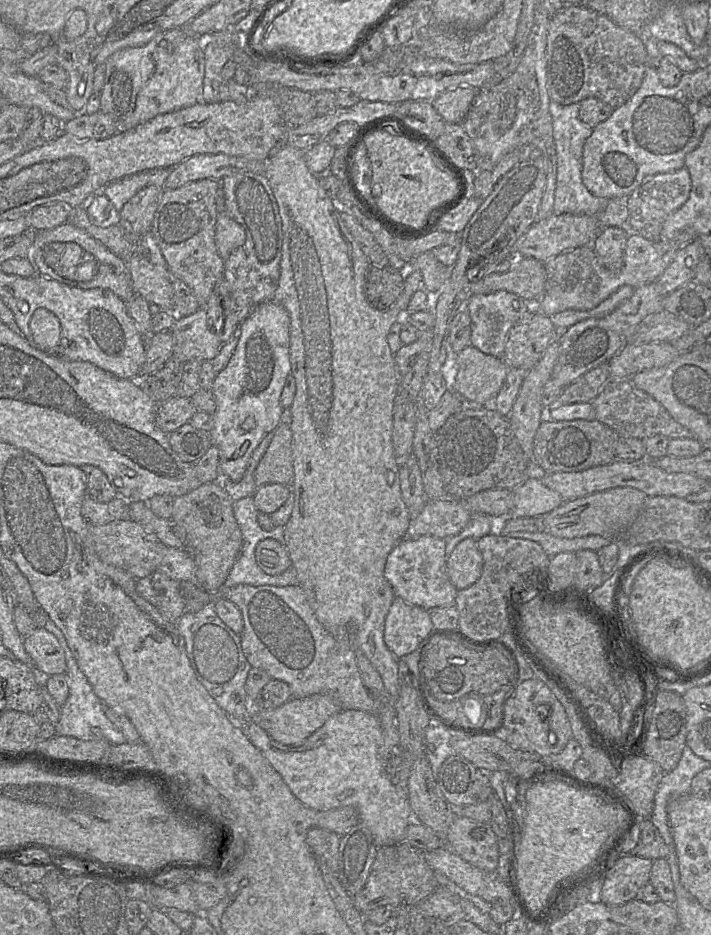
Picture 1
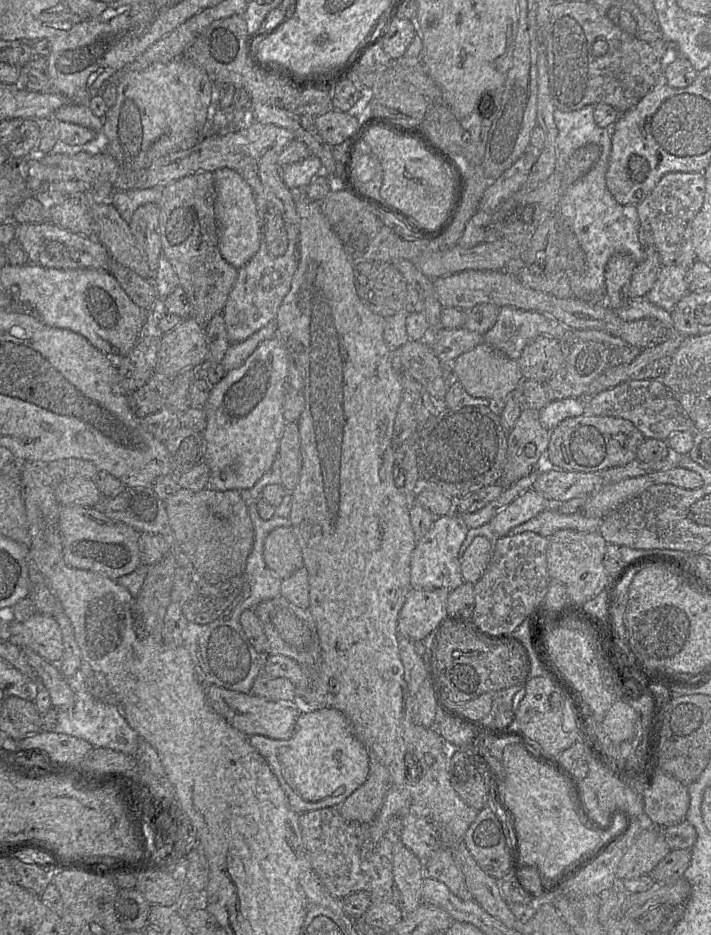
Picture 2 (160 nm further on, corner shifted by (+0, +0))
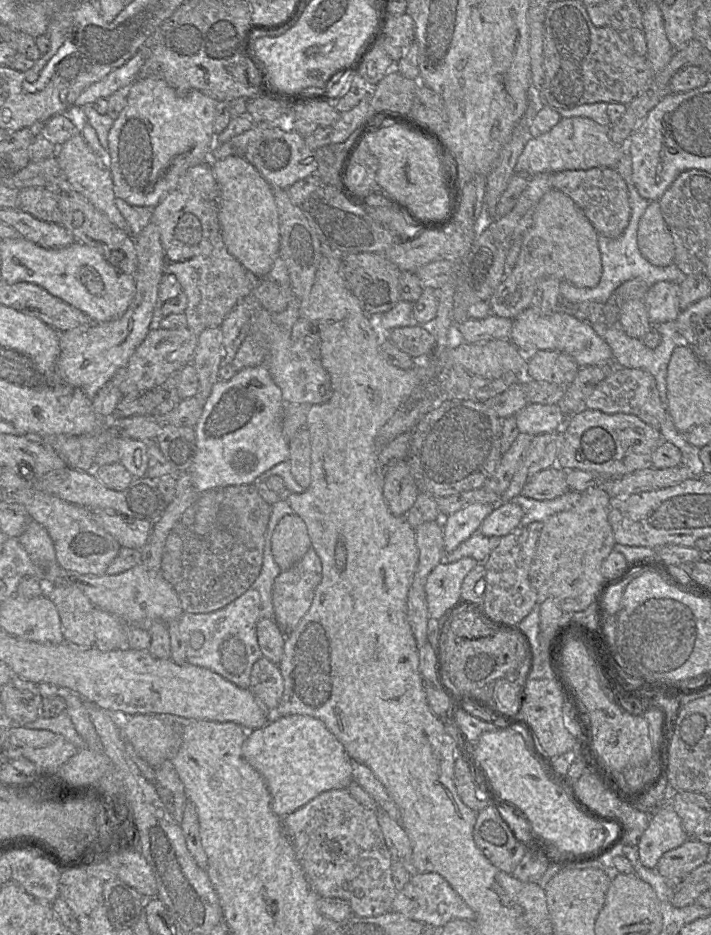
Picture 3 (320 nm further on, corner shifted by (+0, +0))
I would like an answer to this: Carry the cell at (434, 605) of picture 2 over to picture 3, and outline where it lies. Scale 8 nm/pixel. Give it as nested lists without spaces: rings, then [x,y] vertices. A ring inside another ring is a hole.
[[[465,557],[456,562],[438,564],[429,574],[425,593],[429,618],[442,619],[447,610],[461,598],[461,586],[467,574],[478,564]]]

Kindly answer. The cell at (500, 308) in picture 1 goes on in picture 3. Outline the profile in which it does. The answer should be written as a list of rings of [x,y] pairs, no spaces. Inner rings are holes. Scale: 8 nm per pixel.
[[[528,307],[513,319],[509,340],[527,358],[538,350],[550,350],[572,357],[580,368],[613,362],[611,348],[593,326],[562,310],[545,315],[538,307]]]

